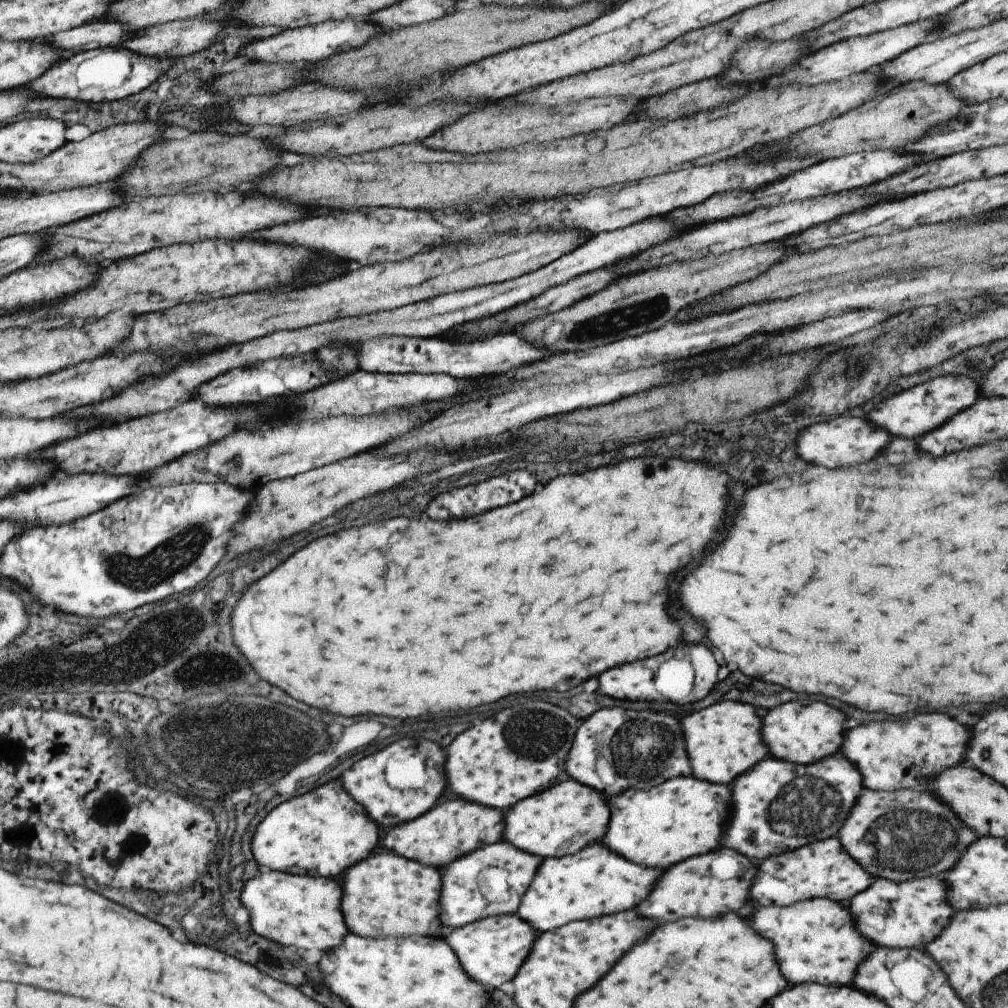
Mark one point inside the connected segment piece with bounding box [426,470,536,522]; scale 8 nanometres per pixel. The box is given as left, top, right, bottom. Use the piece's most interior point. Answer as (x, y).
(511, 487)

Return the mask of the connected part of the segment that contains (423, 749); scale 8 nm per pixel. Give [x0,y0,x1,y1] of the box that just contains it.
[339,738,447,828]

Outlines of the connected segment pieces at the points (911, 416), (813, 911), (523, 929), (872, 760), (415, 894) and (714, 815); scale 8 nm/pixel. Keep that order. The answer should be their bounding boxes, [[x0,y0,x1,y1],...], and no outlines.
[[865,376,981,438],[748,898,876,986],[445,913,540,989],[844,714,970,791],[341,852,444,938],[603,776,732,868]]

